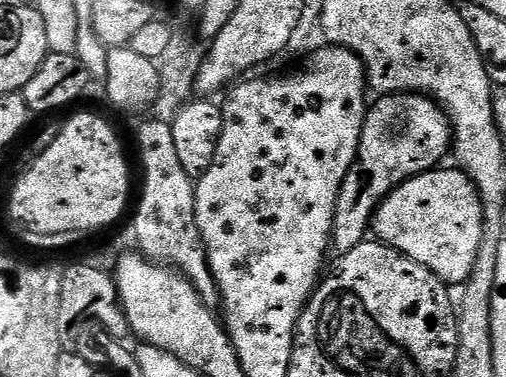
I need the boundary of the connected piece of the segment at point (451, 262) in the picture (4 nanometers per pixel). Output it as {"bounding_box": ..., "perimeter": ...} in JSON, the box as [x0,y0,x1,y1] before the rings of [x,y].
{"bounding_box":[373,167,483,286],"perimeter":[[[436,167],[429,173],[419,173],[410,177],[392,191],[378,209],[373,218],[373,233],[384,245],[393,247],[409,259],[421,263],[433,275],[437,275],[448,286],[462,286],[475,269],[475,260],[483,238],[483,204],[475,184],[458,167],[443,169]]]}

